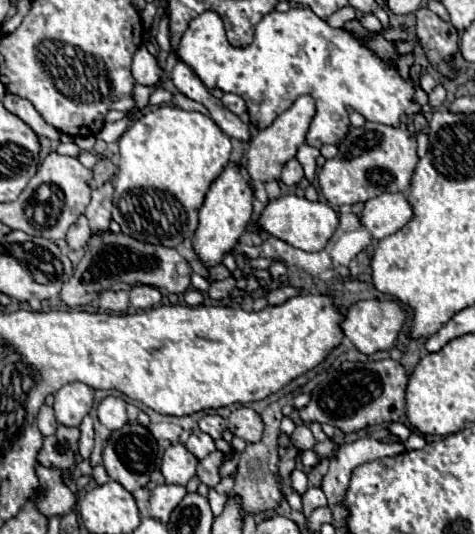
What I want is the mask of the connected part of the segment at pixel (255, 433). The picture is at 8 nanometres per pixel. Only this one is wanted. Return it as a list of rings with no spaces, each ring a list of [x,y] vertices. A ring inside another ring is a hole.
[[[247,407],[235,409],[235,411],[229,415],[227,423],[229,423],[229,429],[231,429],[237,437],[245,439],[247,443],[257,443],[257,441],[263,437],[263,427],[265,427],[265,425],[263,425],[259,413],[255,413],[253,409],[247,409]]]

